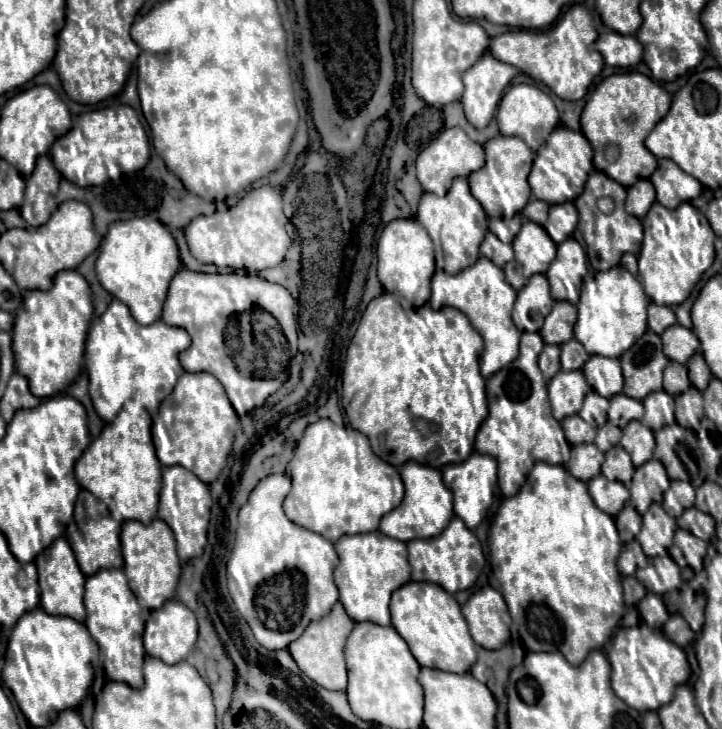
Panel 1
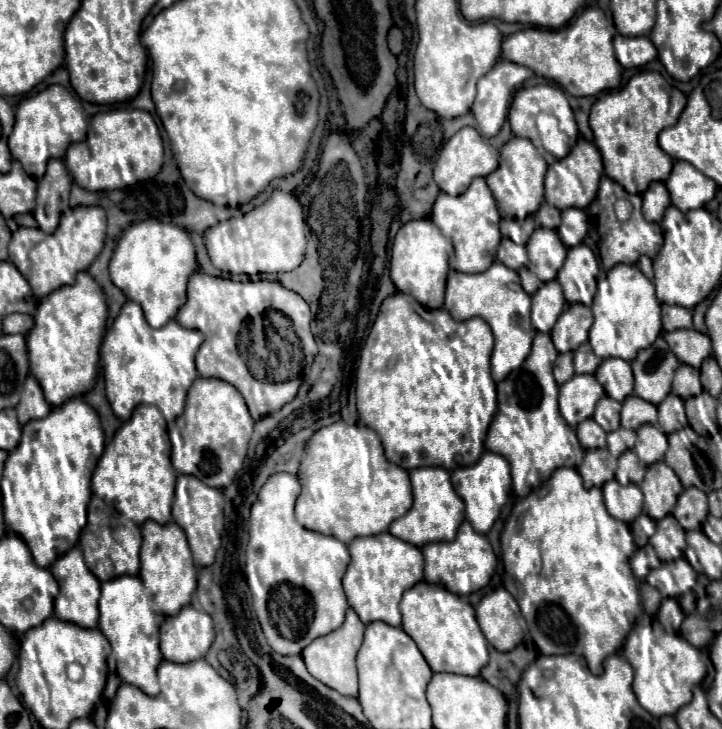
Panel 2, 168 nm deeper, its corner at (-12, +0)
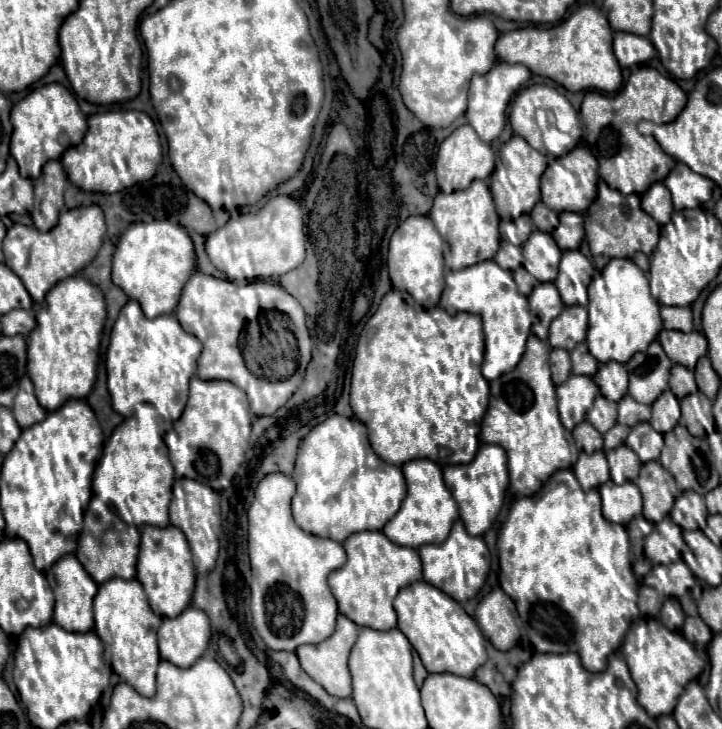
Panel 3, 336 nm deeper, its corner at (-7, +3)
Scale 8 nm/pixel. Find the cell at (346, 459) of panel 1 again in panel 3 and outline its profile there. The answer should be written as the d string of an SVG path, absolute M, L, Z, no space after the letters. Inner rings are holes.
M331 415L317 427L309 431L309 435L299 445L299 455L295 461L293 479L297 483L297 493L293 497L293 519L299 529L305 533L327 537L337 543L343 543L351 533L375 529L381 531L385 523L395 517L399 511L403 497L407 493L405 477L401 473L401 467L385 463L379 459L367 439L367 427L359 419L349 419L343 415Z

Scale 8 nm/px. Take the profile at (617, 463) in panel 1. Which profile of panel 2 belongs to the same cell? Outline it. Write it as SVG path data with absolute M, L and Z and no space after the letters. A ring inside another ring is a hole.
M628 450L618 458L618 468L616 468L616 480L620 484L642 484L644 480L646 466L640 462L640 458Z

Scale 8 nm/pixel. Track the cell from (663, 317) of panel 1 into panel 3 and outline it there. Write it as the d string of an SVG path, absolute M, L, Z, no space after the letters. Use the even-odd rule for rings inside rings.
M661 305L661 319L665 329L677 329L677 331L693 331L693 317L689 307L667 307Z

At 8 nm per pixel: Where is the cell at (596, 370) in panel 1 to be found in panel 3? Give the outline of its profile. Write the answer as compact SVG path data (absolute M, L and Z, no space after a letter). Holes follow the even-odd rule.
M617 361L599 365L599 371L593 375L593 381L611 401L619 401L627 393L627 369Z

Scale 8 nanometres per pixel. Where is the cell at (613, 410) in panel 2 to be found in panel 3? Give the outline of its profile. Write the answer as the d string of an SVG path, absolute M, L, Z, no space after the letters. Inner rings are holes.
M597 395L593 407L587 411L587 421L599 433L607 433L617 423L617 403L607 401L603 395Z

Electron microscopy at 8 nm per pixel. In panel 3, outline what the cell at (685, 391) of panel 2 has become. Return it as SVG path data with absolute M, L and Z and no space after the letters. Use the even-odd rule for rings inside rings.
M673 365L671 369L671 379L669 379L669 389L675 393L675 397L683 399L685 395L697 393L697 385L695 385L695 377L693 373L683 367L683 365Z

